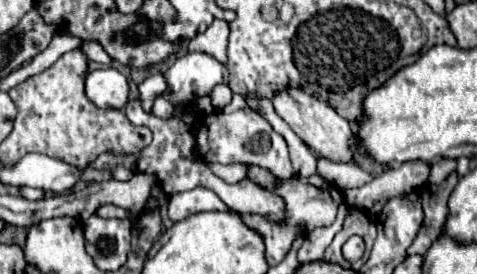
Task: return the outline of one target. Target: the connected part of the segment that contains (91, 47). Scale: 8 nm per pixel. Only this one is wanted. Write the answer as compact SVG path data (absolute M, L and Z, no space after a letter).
M85 42L81 46L81 50L87 54L89 60L99 62L99 64L111 64L111 56L107 56L107 52L103 52L103 46L99 42Z

